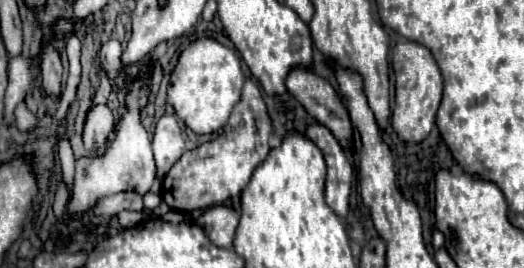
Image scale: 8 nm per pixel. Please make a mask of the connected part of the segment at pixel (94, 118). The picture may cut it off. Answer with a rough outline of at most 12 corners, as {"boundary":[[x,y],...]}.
{"boundary":[[106,104],[86,112],[82,140],[90,156],[100,154],[114,130]]}

